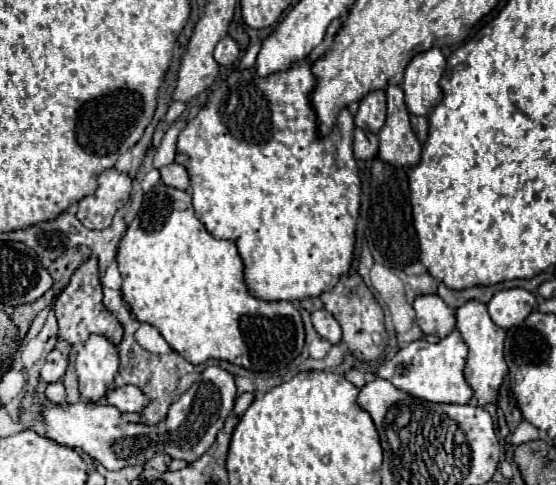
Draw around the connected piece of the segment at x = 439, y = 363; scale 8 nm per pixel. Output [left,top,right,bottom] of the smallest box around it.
[378,331,472,403]

